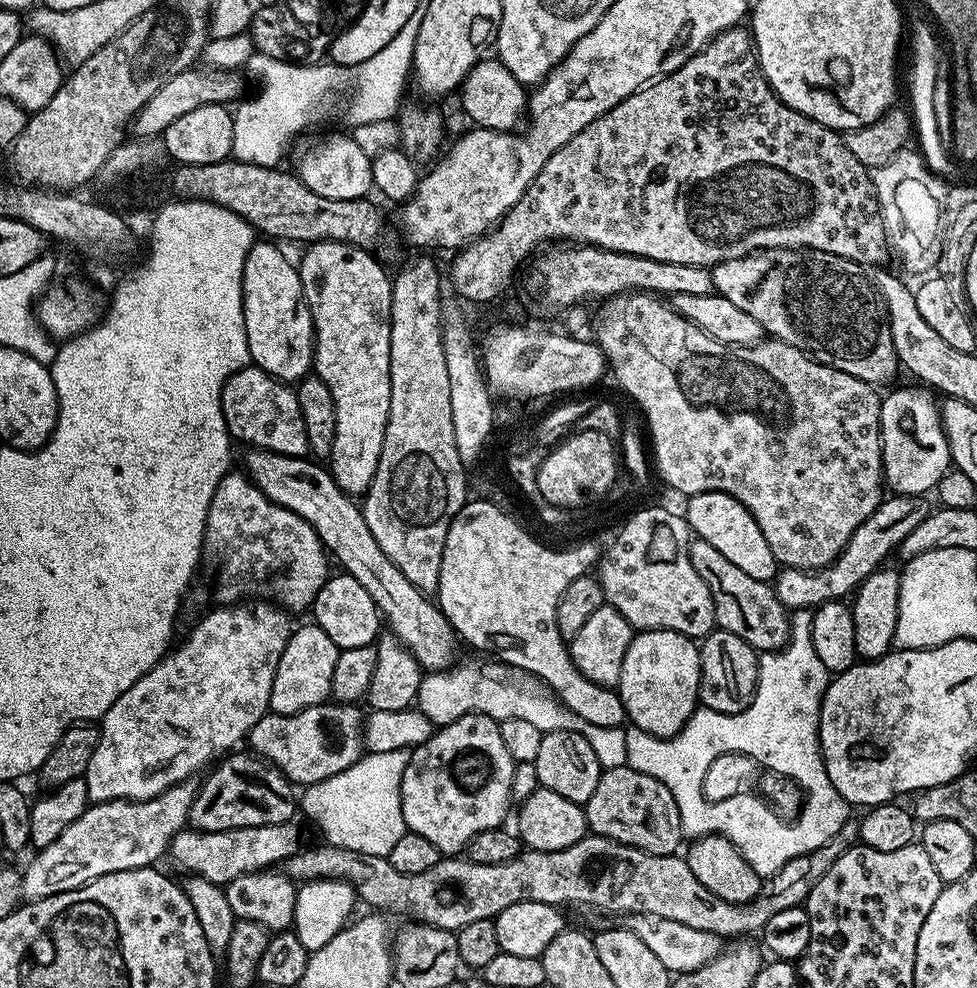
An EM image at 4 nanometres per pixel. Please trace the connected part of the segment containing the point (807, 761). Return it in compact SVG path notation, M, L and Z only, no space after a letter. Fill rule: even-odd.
M807 608L795 609L790 616L788 643L778 652L763 653L759 662L756 693L746 710L731 716L697 707L679 736L651 736L646 730L631 726L625 727L624 733L627 767L650 774L650 778L658 778L658 782L665 784L678 802L681 817L708 812L704 820L709 833L719 833L731 840L752 868L761 874L771 874L786 861L809 854L822 847L831 836L838 835L848 820L850 805L834 790L820 756L820 703L828 689L830 674L818 654L814 654L812 612ZM728 748L752 752L764 760L764 764L780 768L780 778L800 776L800 784L812 792L808 812L799 812L796 821L787 824L767 808L765 801L751 794L728 794L706 808L700 802L700 777L713 755Z

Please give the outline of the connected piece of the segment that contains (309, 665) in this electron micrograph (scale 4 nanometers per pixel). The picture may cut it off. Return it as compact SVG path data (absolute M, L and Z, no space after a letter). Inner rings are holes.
M314 622L305 628L297 627L286 642L286 650L278 658L278 670L274 674L274 686L270 690L269 709L278 714L294 714L315 704L323 704L332 695L334 662L338 662L341 649Z

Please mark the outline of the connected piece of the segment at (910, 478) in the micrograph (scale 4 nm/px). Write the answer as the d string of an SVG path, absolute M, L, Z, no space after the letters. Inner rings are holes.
M920 386L912 387L916 388L900 388L880 401L882 462L889 493L923 497L924 492L931 493L936 489L938 482L948 473L952 455L944 424L940 421L940 409L937 401L932 401L933 393Z

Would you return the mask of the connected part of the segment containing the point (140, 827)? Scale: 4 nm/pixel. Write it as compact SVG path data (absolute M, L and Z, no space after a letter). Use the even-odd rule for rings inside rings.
M195 779L183 780L180 784L175 784L173 788L168 788L162 794L158 794L149 800L107 800L101 804L93 803L84 813L50 846L39 849L35 853L36 857L25 867L22 872L22 897L25 901L41 900L47 896L57 896L63 892L69 892L75 888L81 888L83 884L88 884L91 880L102 878L106 874L114 874L122 870L131 868L150 868L157 862L160 855L169 851L172 840L179 832L185 831L189 823L188 815L192 809L192 803L198 791L198 784Z

